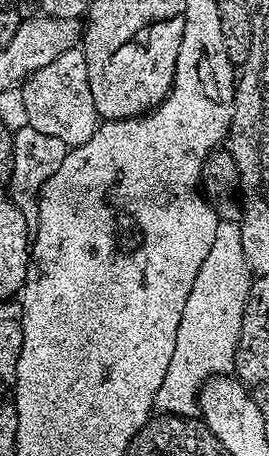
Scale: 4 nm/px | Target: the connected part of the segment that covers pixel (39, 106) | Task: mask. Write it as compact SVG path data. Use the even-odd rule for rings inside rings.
M76 48L56 57L51 64L30 75L21 86L23 101L27 103L27 120L35 132L56 136L63 144L75 147L87 144L97 131L99 115L95 100L91 100L91 80L87 80L87 56Z

